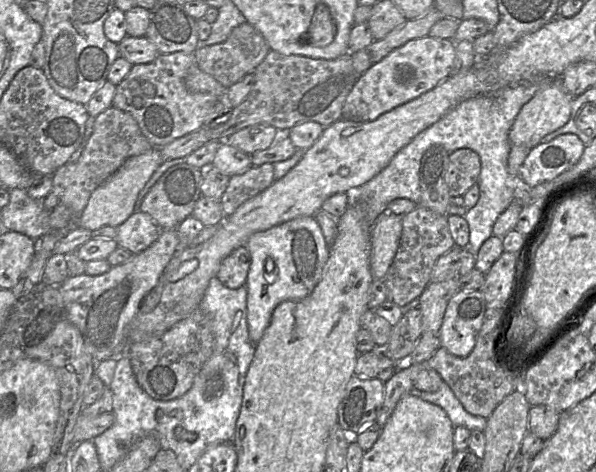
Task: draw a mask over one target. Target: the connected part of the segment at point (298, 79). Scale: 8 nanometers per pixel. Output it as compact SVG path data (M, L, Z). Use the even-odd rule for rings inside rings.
M270 50L255 68L255 83L248 96L232 109L229 119L210 129L211 141L225 139L235 132L258 124L275 127L280 133L305 122L317 122L328 127L342 119L346 97L361 75L357 75L350 53L333 59L312 59L298 55L283 55Z

